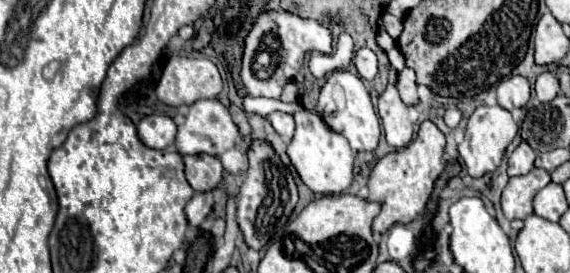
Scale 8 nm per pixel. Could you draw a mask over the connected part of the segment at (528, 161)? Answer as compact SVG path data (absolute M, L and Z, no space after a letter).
M520 142L518 148L512 152L512 156L508 158L508 176L528 174L534 168L534 158L536 152L526 142Z

